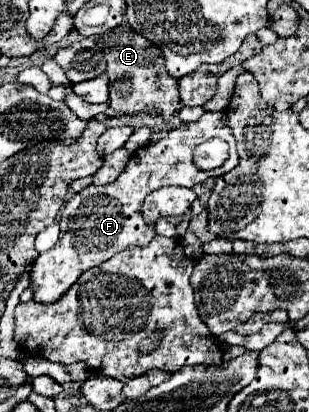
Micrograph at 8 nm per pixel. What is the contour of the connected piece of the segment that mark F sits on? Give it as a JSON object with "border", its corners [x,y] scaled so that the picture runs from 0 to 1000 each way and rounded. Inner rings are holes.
{"border":[[[667,269],[641,294],[628,299],[589,299],[576,313],[550,318],[531,337],[505,347],[479,347],[472,357],[427,371],[401,420],[356,449],[291,449],[246,468],[207,502],[194,527],[194,580],[188,590],[129,614],[104,643],[97,672],[104,672],[104,701],[117,735],[162,740],[181,726],[194,726],[278,658],[298,653],[337,633],[350,633],[362,619],[414,604],[414,600],[466,600],[498,575],[498,546],[472,546],[460,532],[460,493],[479,468],[537,454],[537,449],[576,449],[621,459],[628,449],[667,439],[673,430],[712,430],[764,405],[770,371],[764,371],[764,342],[738,308],[738,284],[725,269],[680,274]],[[712,333],[738,342],[744,352],[744,381],[738,391],[686,415],[641,415],[621,391],[621,367],[647,347]]]}

